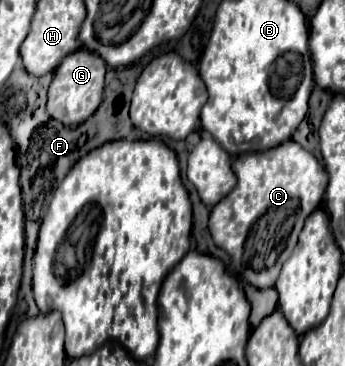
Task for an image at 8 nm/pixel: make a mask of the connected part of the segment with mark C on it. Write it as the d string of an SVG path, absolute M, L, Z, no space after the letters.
M287 140L269 150L245 152L233 160L237 176L235 188L221 198L209 216L209 232L219 248L231 256L233 268L257 288L269 288L279 276L279 268L297 244L297 234L305 218L321 206L327 172L317 158L295 140Z

